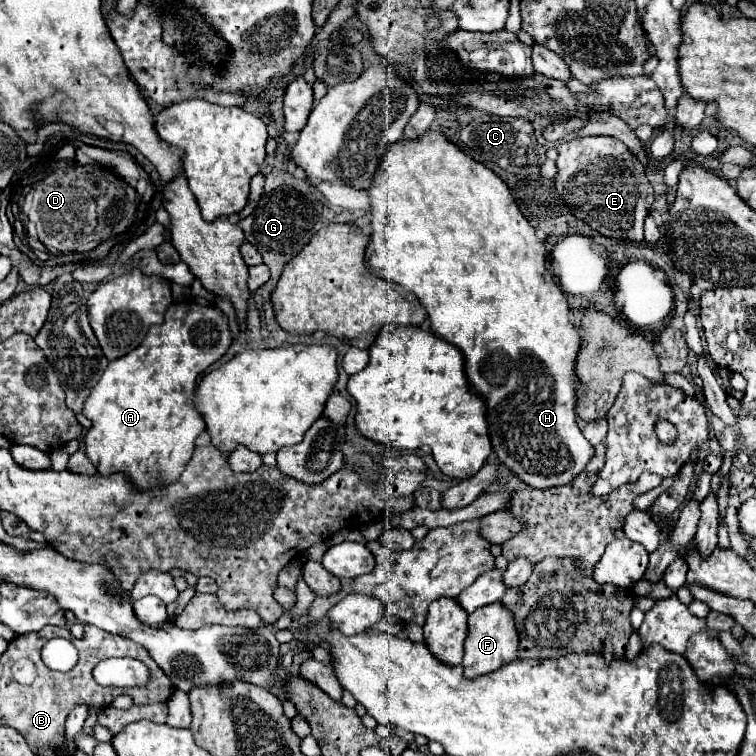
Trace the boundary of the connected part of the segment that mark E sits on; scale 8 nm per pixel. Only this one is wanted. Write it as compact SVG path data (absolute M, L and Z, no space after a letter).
M585 136L573 138L557 148L557 168L559 174L555 178L555 188L563 196L565 204L573 210L573 214L585 220L589 226L595 226L603 236L627 238L627 240L643 240L643 220L653 204L653 188L645 176L645 166L641 160L617 138L611 136Z

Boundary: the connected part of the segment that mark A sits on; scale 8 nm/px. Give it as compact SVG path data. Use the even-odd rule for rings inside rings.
M177 302L165 310L163 324L153 324L145 334L145 340L135 350L109 362L83 406L83 414L93 422L85 434L85 454L93 460L99 474L107 476L129 470L129 478L137 488L151 488L179 478L193 454L195 438L205 430L203 416L193 404L197 376L227 352L231 340L229 320L217 306Z

